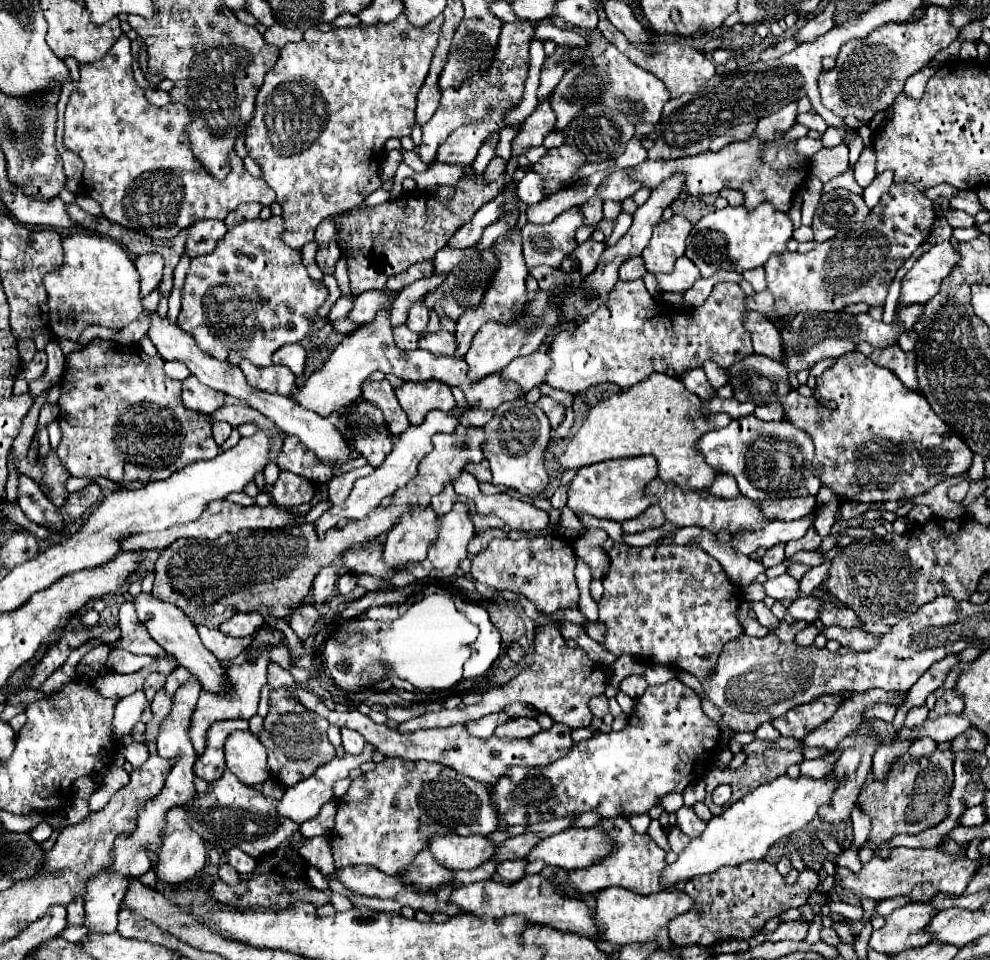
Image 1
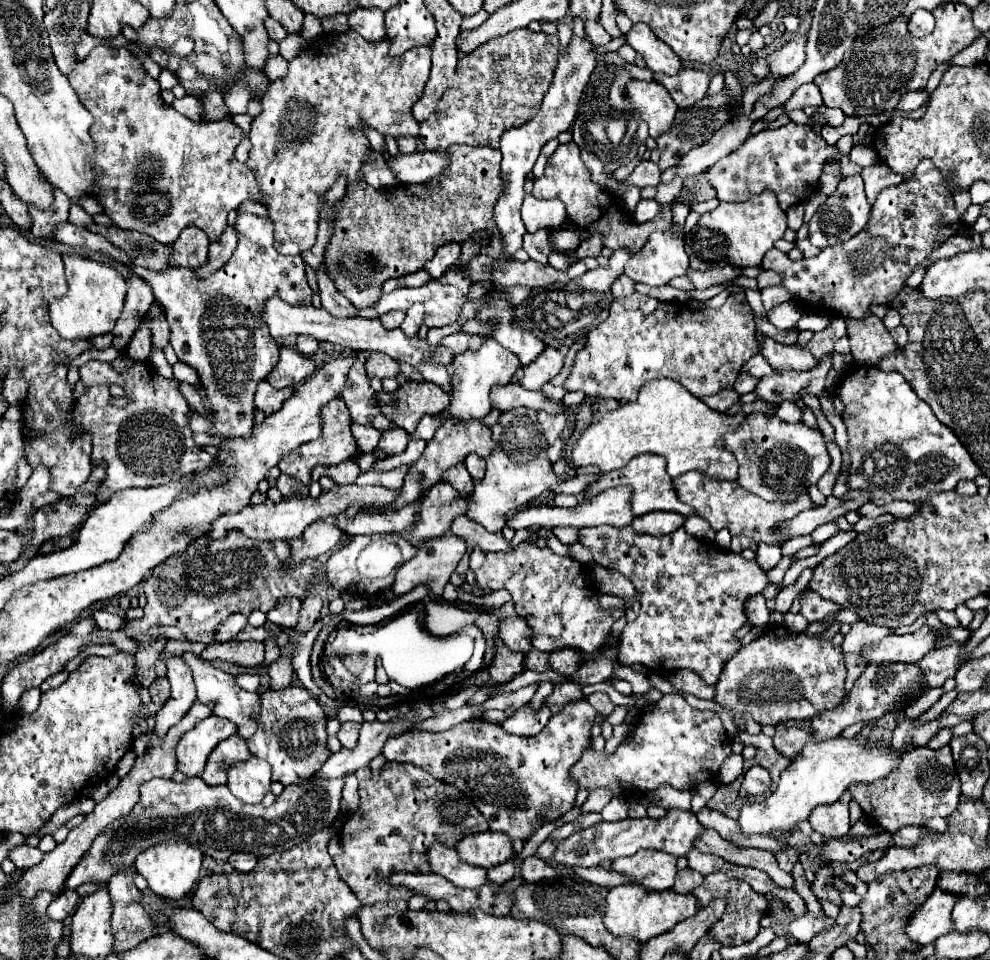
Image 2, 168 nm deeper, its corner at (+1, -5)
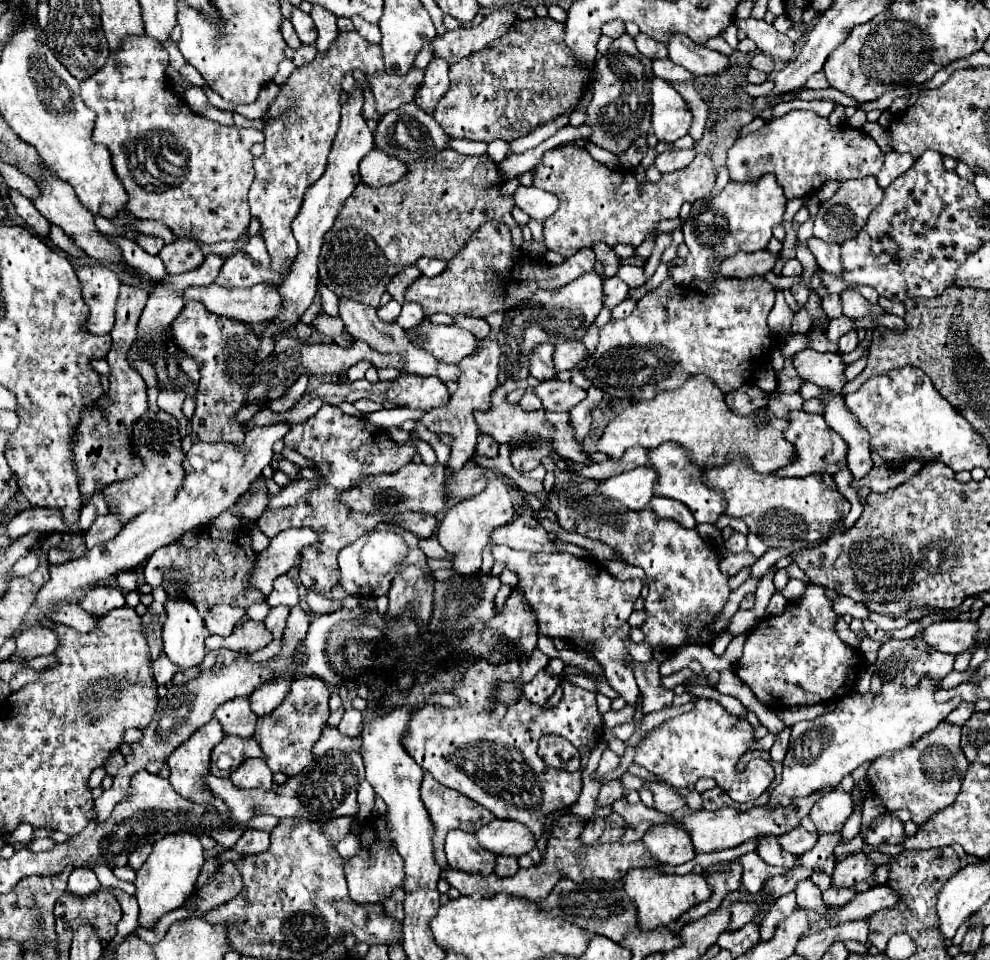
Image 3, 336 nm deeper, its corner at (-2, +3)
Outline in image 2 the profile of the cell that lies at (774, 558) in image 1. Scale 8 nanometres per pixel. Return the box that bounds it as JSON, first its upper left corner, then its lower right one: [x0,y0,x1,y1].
[757,544,781,570]

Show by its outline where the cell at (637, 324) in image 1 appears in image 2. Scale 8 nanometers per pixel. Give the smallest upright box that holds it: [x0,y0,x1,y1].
[563,292,757,404]

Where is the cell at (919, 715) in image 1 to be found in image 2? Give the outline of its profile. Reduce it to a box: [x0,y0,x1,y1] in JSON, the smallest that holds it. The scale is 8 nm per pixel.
[905,688,943,718]

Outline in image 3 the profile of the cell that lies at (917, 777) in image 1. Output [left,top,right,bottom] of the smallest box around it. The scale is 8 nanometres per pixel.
[866,722,968,824]

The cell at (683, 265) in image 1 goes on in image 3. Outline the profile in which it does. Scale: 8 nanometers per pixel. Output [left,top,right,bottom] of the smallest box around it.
[720,250,780,278]

